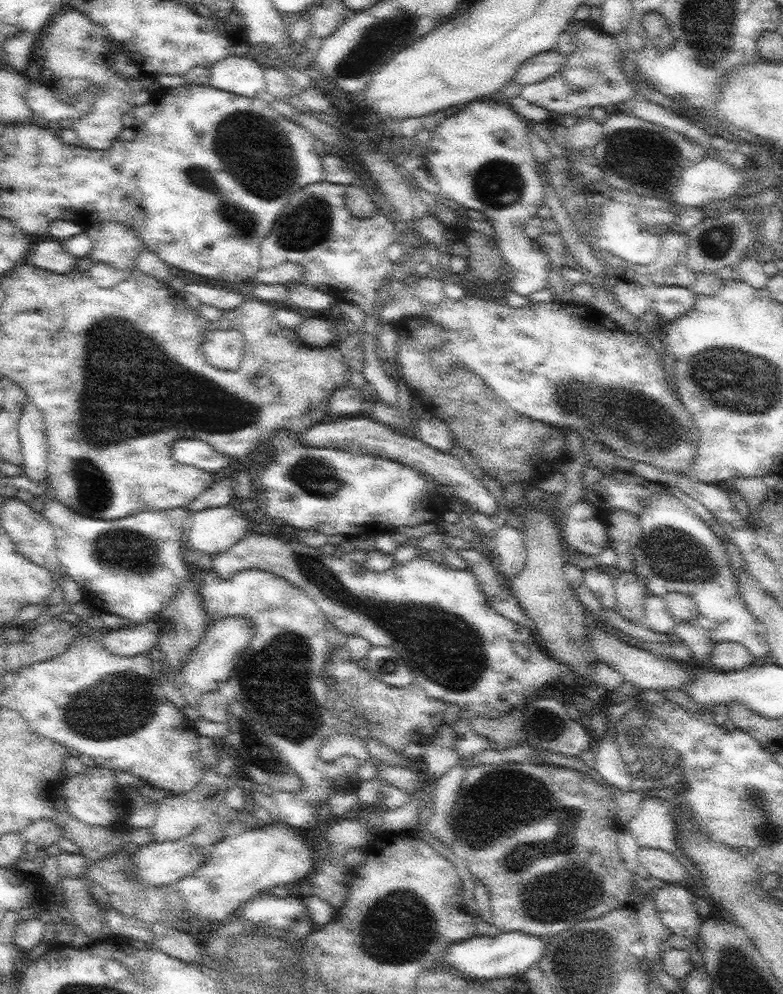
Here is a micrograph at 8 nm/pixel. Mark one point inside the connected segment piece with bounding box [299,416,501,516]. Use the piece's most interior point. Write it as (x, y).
(359, 435)

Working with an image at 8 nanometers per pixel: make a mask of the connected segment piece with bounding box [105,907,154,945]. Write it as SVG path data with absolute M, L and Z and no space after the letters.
M112 908L105 910L105 919L111 928L112 935L118 935L127 941L140 941L144 944L154 944L154 935L151 925L136 918L124 918Z

